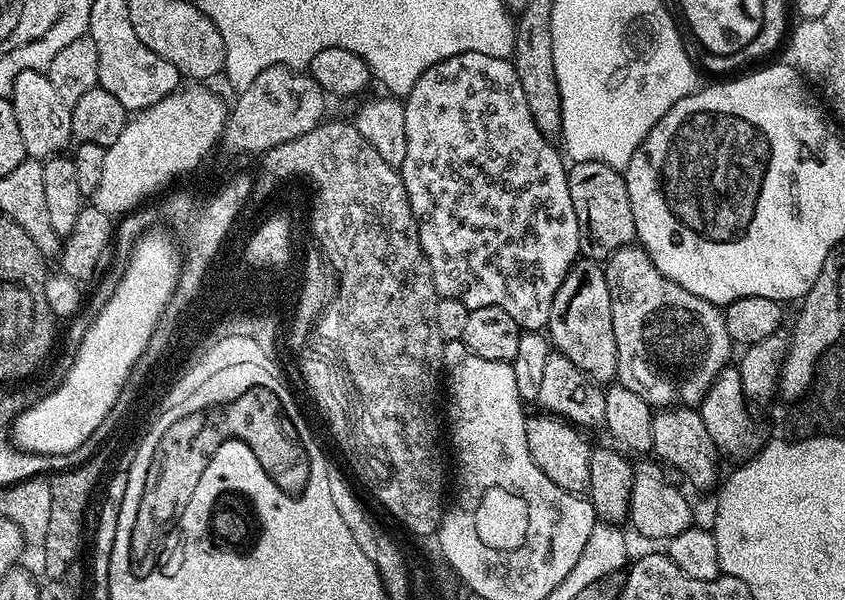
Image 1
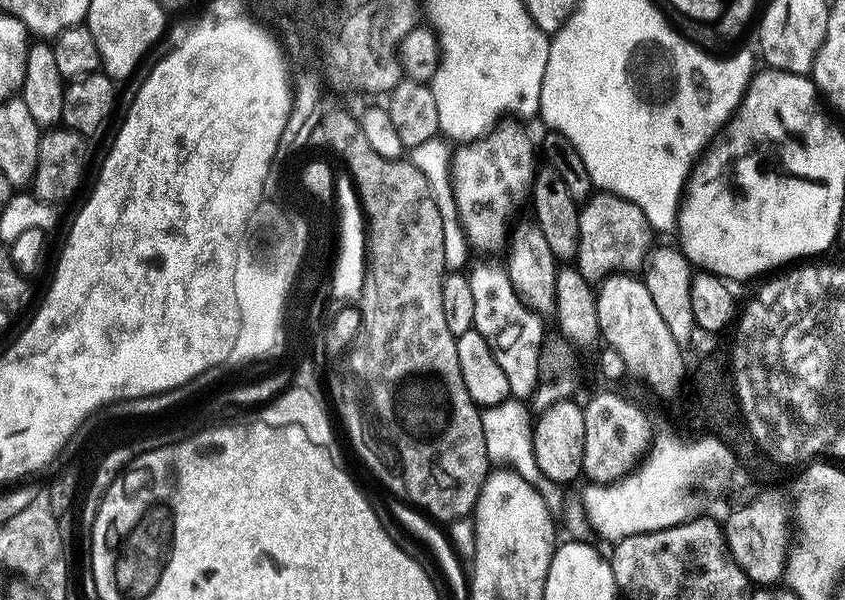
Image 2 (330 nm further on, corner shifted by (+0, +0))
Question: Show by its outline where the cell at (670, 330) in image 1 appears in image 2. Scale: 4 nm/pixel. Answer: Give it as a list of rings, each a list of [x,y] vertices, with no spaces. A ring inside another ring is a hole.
[[[593,191],[587,200],[580,204],[578,218],[578,250],[574,266],[582,278],[599,282],[611,274],[632,274],[643,269],[644,257],[653,247],[654,232],[649,227],[646,215],[626,198],[614,193]]]

